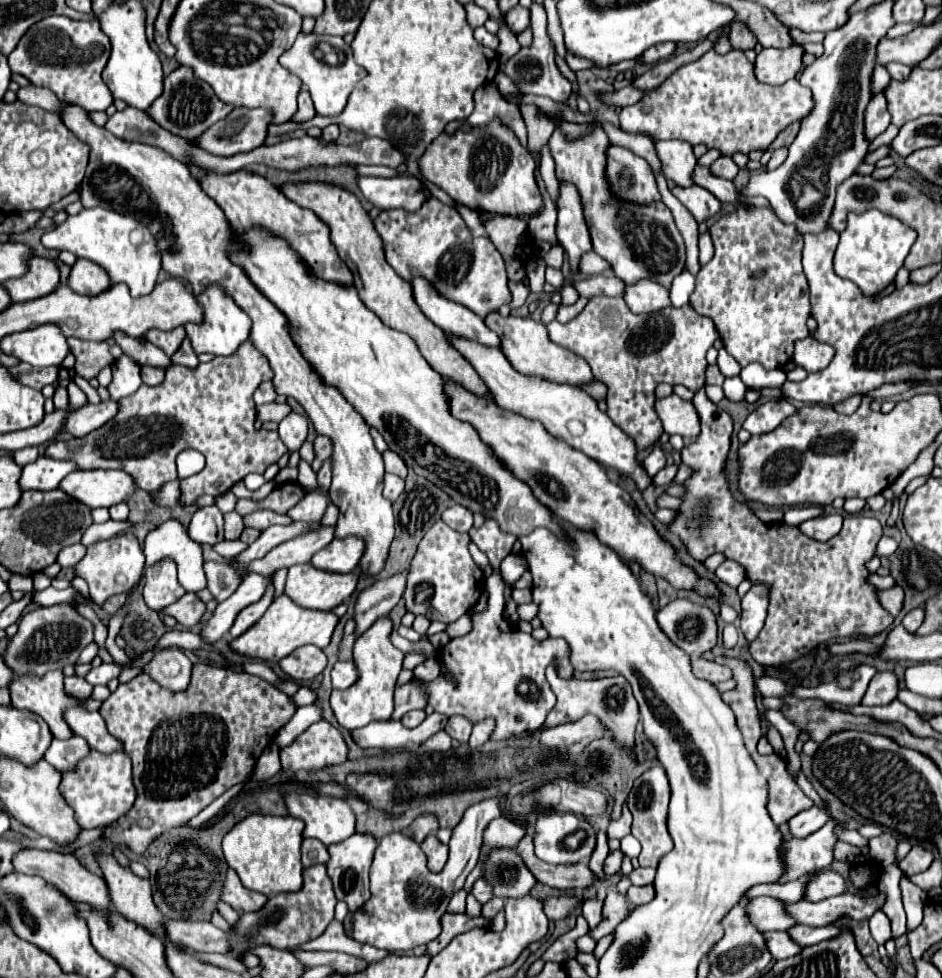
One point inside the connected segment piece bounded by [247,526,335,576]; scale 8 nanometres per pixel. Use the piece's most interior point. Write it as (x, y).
(299, 550)

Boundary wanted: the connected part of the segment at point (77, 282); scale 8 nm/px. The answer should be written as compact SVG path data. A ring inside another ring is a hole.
M79 258L75 262L75 266L71 268L69 288L73 288L77 294L97 296L97 294L103 294L105 290L109 290L111 286L113 286L113 282L111 282L109 274L95 262Z

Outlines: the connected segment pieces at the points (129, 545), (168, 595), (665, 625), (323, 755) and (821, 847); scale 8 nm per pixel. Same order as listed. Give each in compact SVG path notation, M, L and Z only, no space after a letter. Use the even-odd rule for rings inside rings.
M127 532L127 534L117 534L113 538L107 538L107 540L97 540L95 544L91 544L87 548L85 558L75 566L75 576L83 578L89 584L93 604L103 606L103 602L109 596L129 592L133 584L141 578L143 566L145 566L143 548L137 542L137 536L133 532Z
M159 562L147 568L143 598L153 612L161 612L165 606L177 602L185 594L185 588L177 580L177 568L173 562Z
M677 598L657 612L657 622L671 642L693 658L717 646L717 616L703 604Z
M321 720L309 726L291 746L281 750L281 766L285 772L321 770L347 760L347 744L341 732Z
M839 818L829 820L821 830L809 834L807 838L793 838L785 842L785 858L789 858L789 866L793 866L793 874L785 874L781 882L797 880L799 876L811 870L829 868L835 860L833 850L837 844L835 828L843 826Z

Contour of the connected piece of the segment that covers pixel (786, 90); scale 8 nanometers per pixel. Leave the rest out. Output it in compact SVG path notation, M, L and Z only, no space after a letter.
M715 50L701 56L697 62L683 66L675 74L671 74L661 88L651 90L641 102L633 106L625 106L619 112L621 130L645 134L655 140L669 140L669 138L683 138L691 144L705 144L707 148L717 148L721 154L731 156L733 152L749 154L751 150L769 148L775 136L787 128L791 122L801 120L813 108L811 90L801 86L799 80L789 80L783 86L765 86L753 78L753 64L745 58L741 50L731 50L729 54L721 56Z

